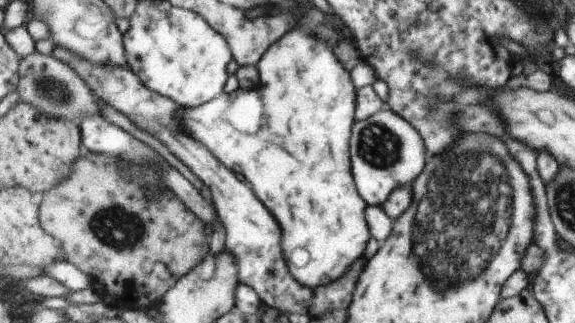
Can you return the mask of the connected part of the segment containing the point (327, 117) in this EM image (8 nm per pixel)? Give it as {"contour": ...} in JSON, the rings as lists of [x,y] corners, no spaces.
{"contour":[[[297,26],[294,30],[286,33],[286,35],[284,35],[279,41],[276,41],[276,43],[272,45],[272,48],[268,49],[268,52],[262,57],[262,60],[256,65],[256,67],[259,70],[260,85],[258,85],[258,87],[255,89],[238,88],[234,92],[224,93],[223,95],[216,97],[214,100],[211,100],[209,103],[196,108],[180,107],[177,110],[177,115],[181,118],[181,127],[183,128],[183,131],[187,135],[190,135],[193,139],[196,139],[201,145],[204,145],[210,151],[210,153],[214,155],[214,157],[216,157],[223,165],[226,165],[232,172],[239,173],[240,175],[244,176],[245,180],[251,185],[252,190],[259,195],[259,199],[268,207],[268,210],[275,215],[279,221],[279,225],[283,229],[283,251],[286,255],[291,273],[295,275],[297,281],[308,288],[320,287],[322,286],[322,283],[329,283],[335,281],[338,277],[343,276],[343,273],[351,266],[351,264],[355,260],[360,259],[360,255],[362,255],[362,251],[364,251],[364,245],[366,245],[366,241],[368,241],[368,229],[366,229],[366,223],[363,215],[366,205],[362,202],[362,199],[360,199],[358,193],[356,193],[354,181],[352,181],[352,177],[350,177],[350,167],[348,167],[348,165],[350,165],[350,163],[348,163],[348,135],[351,135],[352,123],[354,123],[352,115],[355,115],[354,95],[357,95],[357,92],[354,91],[354,87],[352,87],[348,71],[342,68],[342,65],[338,62],[338,59],[333,55],[331,46],[320,38],[309,34],[302,26]]]}

